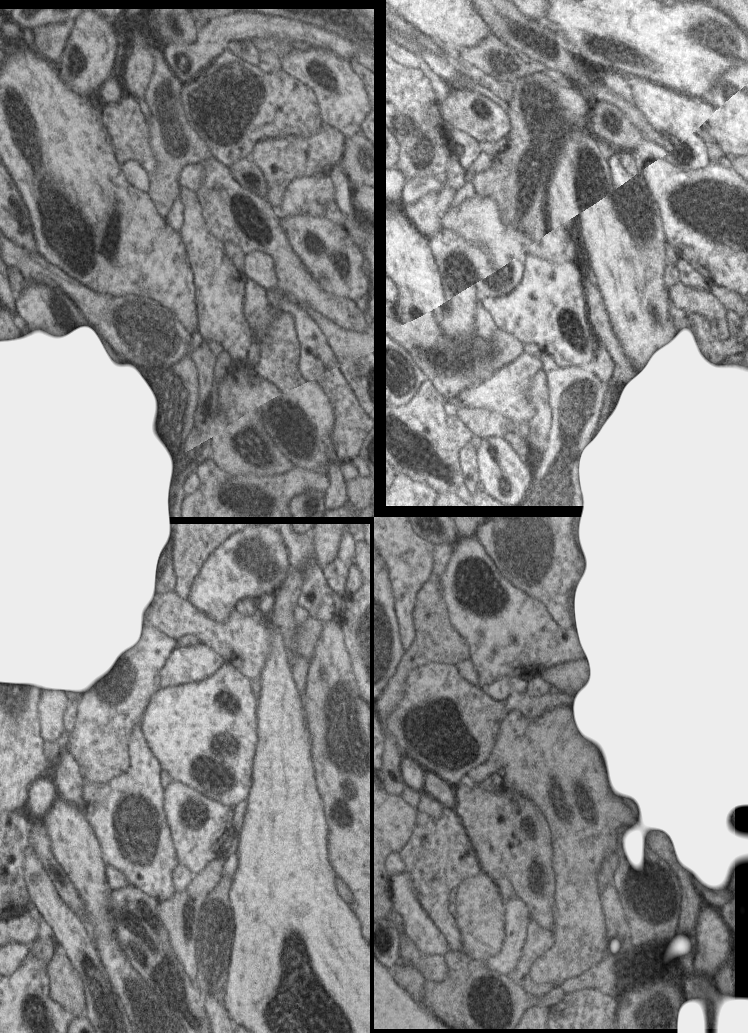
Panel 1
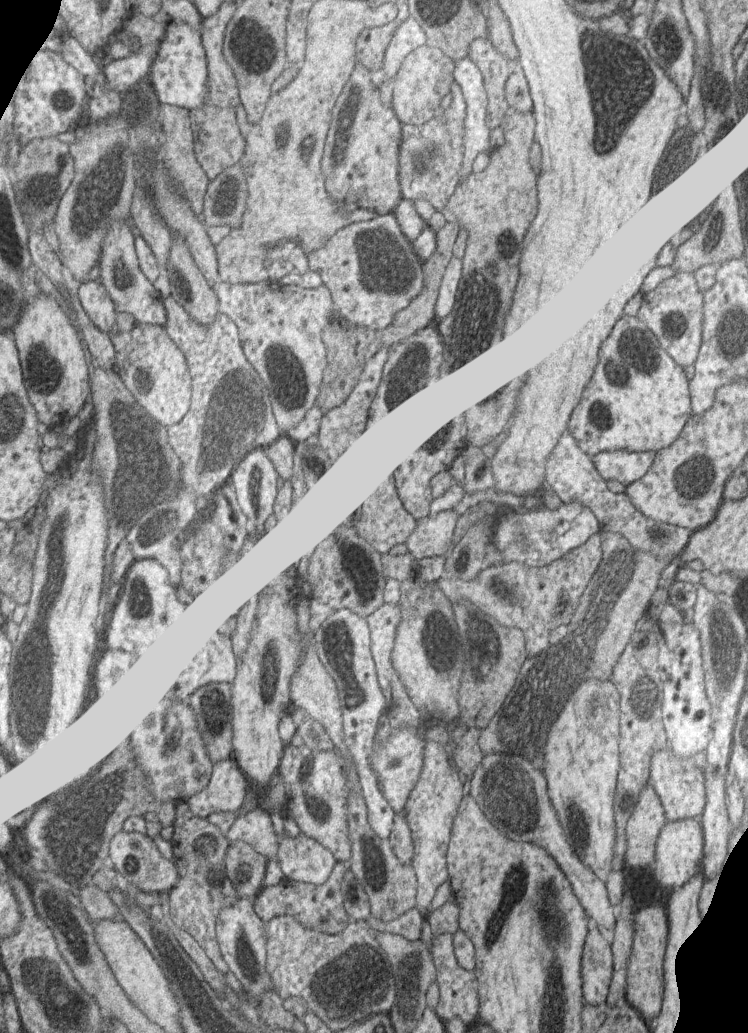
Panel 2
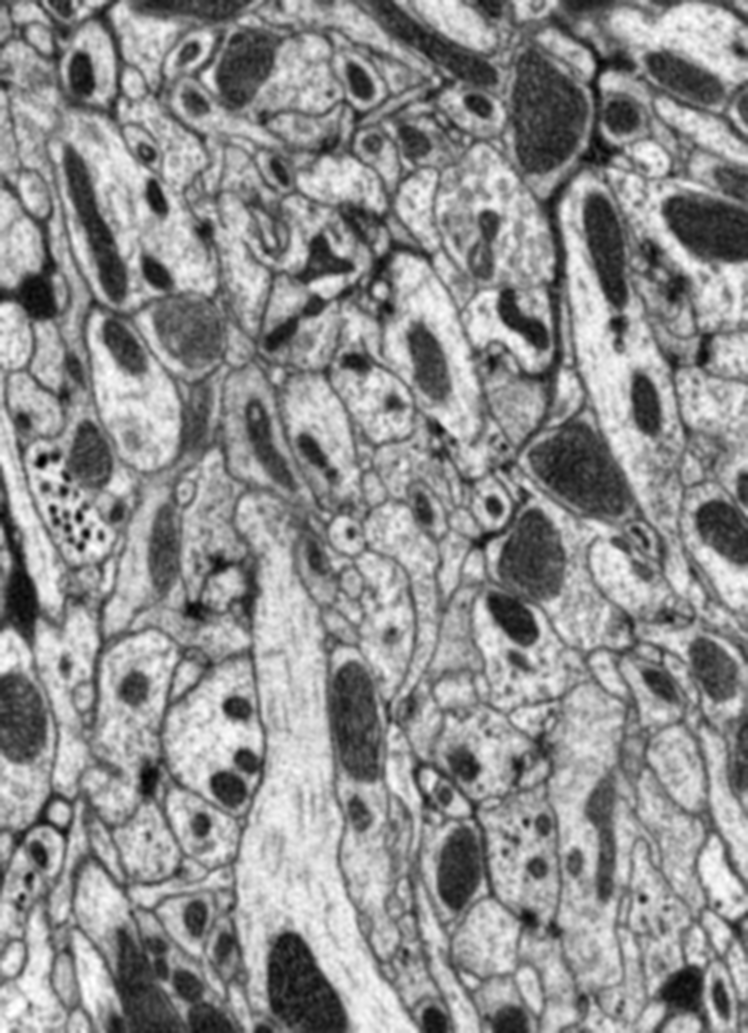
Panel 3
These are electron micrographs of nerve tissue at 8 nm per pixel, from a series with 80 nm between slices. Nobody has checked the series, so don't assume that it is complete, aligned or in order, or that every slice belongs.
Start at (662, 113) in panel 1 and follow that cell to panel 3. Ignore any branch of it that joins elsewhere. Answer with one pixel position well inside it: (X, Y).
(713, 134)

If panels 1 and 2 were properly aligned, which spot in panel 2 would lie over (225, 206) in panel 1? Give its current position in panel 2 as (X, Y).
(394, 888)

